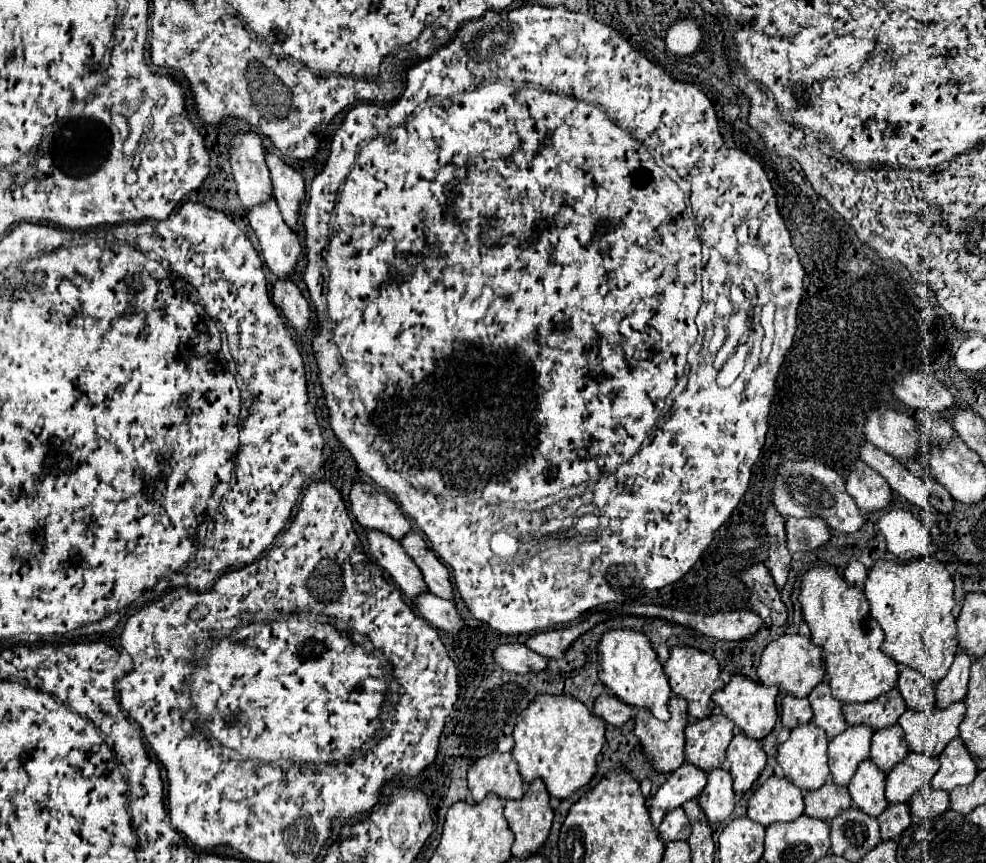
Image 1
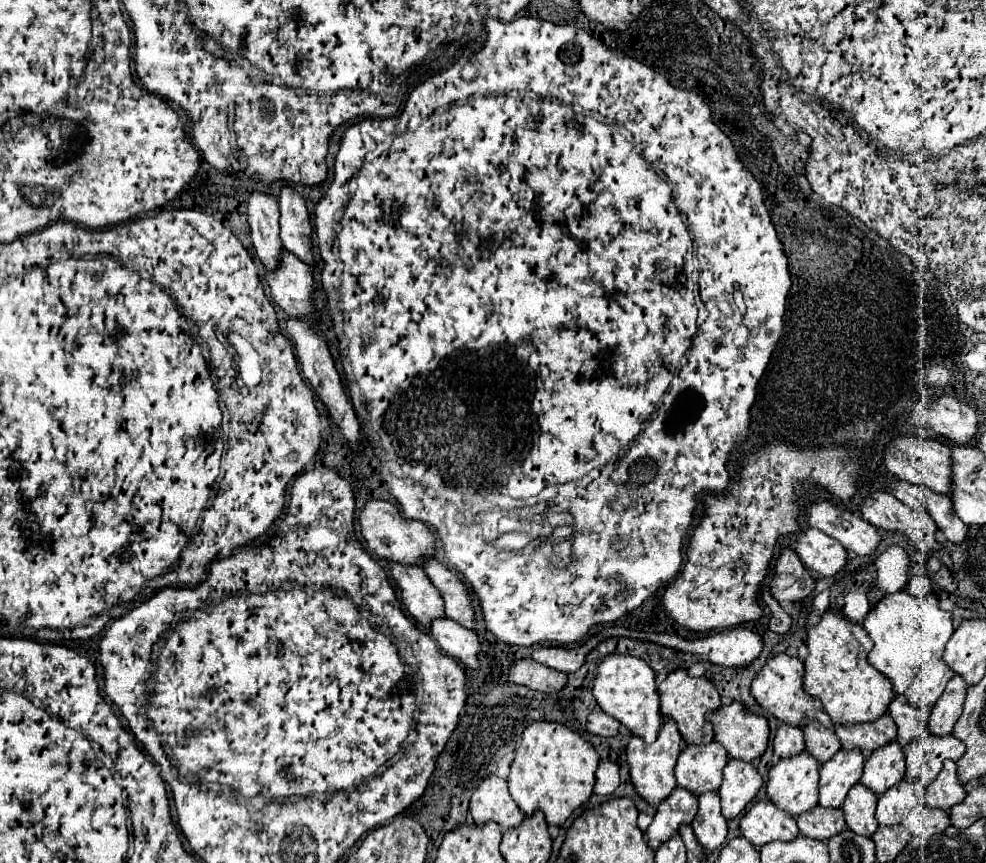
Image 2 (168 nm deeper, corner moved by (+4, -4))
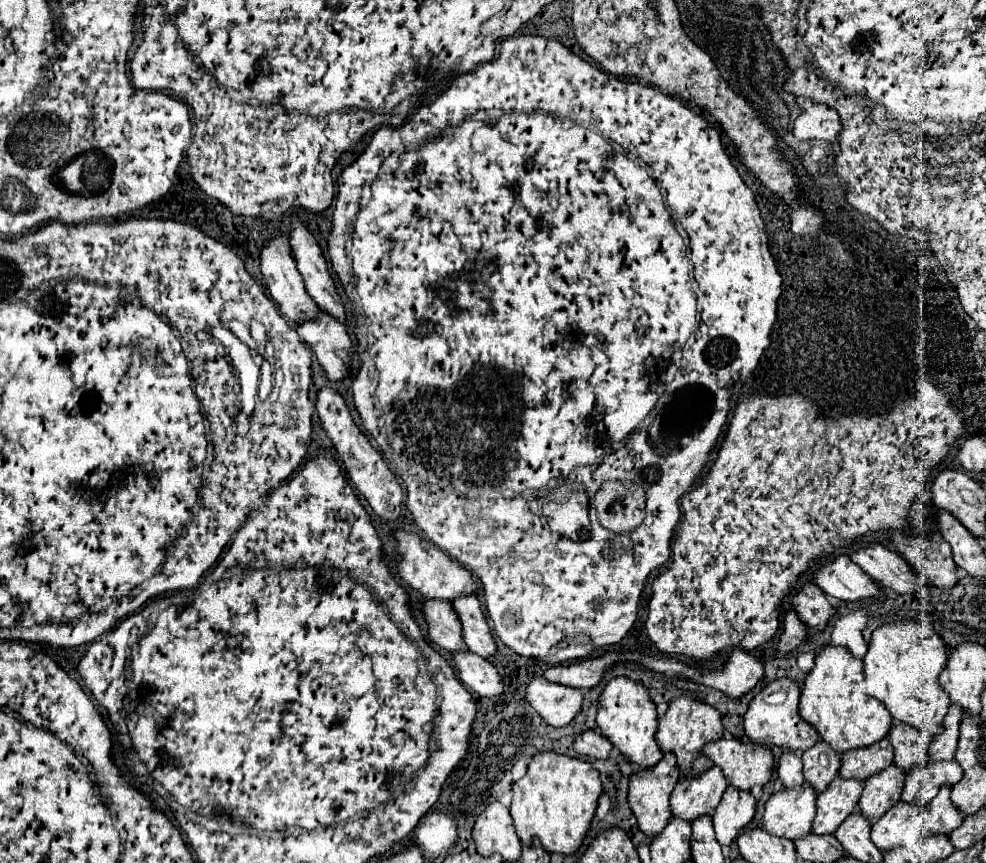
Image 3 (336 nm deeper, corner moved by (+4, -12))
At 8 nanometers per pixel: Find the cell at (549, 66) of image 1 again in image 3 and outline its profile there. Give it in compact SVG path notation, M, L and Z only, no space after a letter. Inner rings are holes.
M538 35L504 39L500 43L498 59L460 75L446 93L442 93L432 105L422 107L408 123L400 127L380 127L372 135L368 147L360 153L358 161L350 163L340 173L328 253L346 295L354 308L362 311L366 325L368 349L360 351L360 369L352 383L356 411L367 429L377 429L380 423L382 435L374 435L374 439L382 457L394 465L396 473L400 473L406 483L406 507L418 529L428 541L446 551L482 583L486 611L500 641L518 655L536 659L544 665L582 659L594 649L622 641L636 621L640 593L648 575L654 569L664 567L670 559L670 539L682 515L680 499L692 491L704 465L710 461L732 409L730 399L740 393L740 387L756 371L764 351L770 347L770 333L776 323L778 299L782 295L782 281L768 247L768 235L764 231L764 221L754 201L754 193L742 181L724 151L720 133L678 99L642 83L622 81L600 67L586 63L556 39L544 39ZM471 117L486 119L469 119ZM452 119L466 121L452 125ZM366 186L372 189L372 199L364 209L360 209L364 202L362 198L366 198ZM668 354L681 366L672 383L666 385L666 393L658 399L654 387L662 385L658 373L662 363L666 363L664 355ZM600 425L604 431L598 429ZM634 429L636 433L632 433ZM604 481L640 481L640 485L644 485L646 517L642 525L628 533L612 533L600 527L600 521L590 521L588 501L600 493L600 485L604 485Z

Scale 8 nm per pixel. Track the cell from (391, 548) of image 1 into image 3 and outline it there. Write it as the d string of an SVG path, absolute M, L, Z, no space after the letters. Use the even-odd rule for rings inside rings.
M424 599L422 613L428 627L428 637L442 649L454 653L468 649L460 637L460 621L452 609L450 601L442 599Z

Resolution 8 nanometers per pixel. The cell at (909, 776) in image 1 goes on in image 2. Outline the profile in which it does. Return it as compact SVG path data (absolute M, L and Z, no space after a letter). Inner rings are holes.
M902 779L900 783L896 783L878 799L878 809L876 809L878 825L880 827L900 825L906 813L910 813L914 807L924 803L924 793L926 787L920 781L906 783Z

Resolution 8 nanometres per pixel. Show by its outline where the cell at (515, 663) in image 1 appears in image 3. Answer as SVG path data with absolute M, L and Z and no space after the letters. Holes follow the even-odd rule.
M534 677L526 685L526 701L542 715L548 725L568 725L582 707L582 691L548 681L546 677Z

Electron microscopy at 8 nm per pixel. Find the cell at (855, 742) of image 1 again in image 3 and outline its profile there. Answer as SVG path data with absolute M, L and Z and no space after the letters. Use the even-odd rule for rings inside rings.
M838 775L828 785L828 789L818 795L818 801L816 801L818 813L816 813L812 831L818 835L834 833L840 827L840 823L856 809L860 793L862 793L860 781L844 779Z

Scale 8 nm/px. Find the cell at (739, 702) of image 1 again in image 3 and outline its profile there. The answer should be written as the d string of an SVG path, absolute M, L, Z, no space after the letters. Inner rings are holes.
M718 739L710 741L704 747L704 753L722 767L726 779L730 785L738 789L750 789L752 785L766 785L772 767L774 767L774 755L768 745L756 745L756 743L744 743L738 739Z

